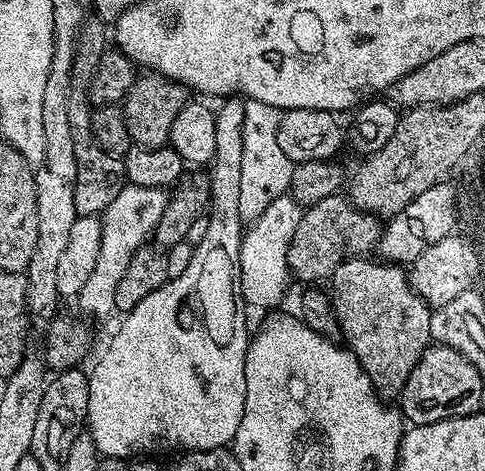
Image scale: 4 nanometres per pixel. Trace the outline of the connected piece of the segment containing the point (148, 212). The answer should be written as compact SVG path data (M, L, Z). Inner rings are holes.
M129 183L122 188L120 195L116 195L116 199L112 199L102 217L100 255L96 258L96 267L93 268L88 283L84 283L81 293L76 298L76 304L84 312L91 313L94 317L106 317L109 313L115 312L116 283L124 279L124 271L128 271L132 255L136 255L136 251L153 238L154 228L164 215L167 200L168 193L165 189L136 187Z

